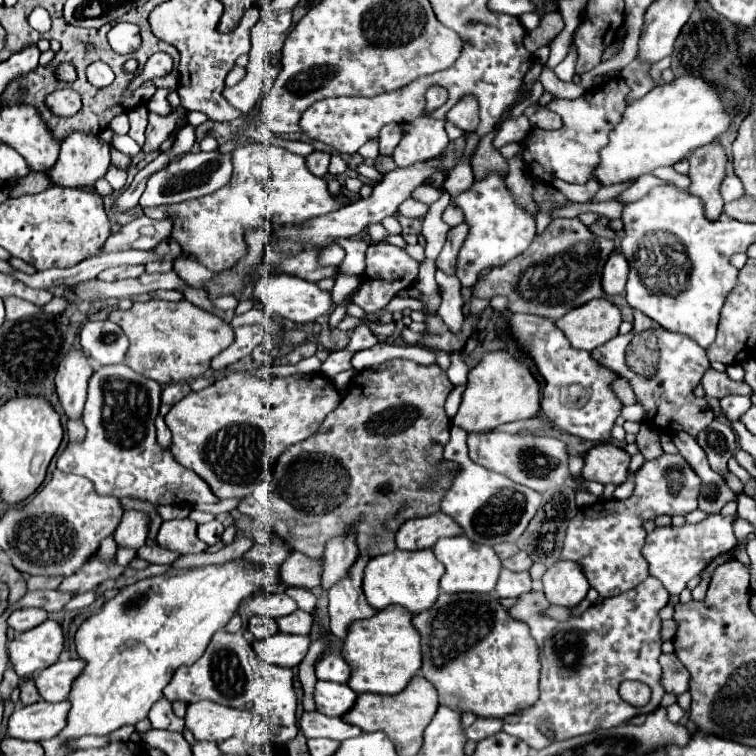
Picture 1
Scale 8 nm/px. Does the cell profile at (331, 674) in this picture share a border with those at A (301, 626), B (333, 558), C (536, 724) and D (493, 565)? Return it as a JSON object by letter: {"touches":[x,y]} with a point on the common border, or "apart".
{"A":"apart","B":"apart","C":"apart","D":"apart"}

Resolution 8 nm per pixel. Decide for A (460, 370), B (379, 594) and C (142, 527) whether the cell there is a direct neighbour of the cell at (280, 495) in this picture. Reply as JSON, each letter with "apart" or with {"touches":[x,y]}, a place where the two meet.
{"A":{"touches":[449,378]},"B":{"touches":[383,553]},"C":"apart"}

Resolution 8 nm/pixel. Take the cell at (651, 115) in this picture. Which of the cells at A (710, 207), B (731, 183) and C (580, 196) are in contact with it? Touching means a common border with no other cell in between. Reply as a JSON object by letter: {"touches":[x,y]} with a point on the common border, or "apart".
{"A":{"touches":[701,146]},"B":"apart","C":{"touches":[597,180]}}

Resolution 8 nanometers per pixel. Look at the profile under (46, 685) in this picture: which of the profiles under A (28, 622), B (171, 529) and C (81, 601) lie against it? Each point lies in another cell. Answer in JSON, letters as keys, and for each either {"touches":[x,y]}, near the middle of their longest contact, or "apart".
{"A":"apart","B":"apart","C":"apart"}

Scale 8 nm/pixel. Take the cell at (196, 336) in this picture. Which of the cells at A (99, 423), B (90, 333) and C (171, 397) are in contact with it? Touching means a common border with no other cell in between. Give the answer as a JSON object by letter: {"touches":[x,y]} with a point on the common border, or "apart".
{"A":{"touches":[141,374]},"B":{"touches":[125,334]},"C":{"touches":[178,381]}}

